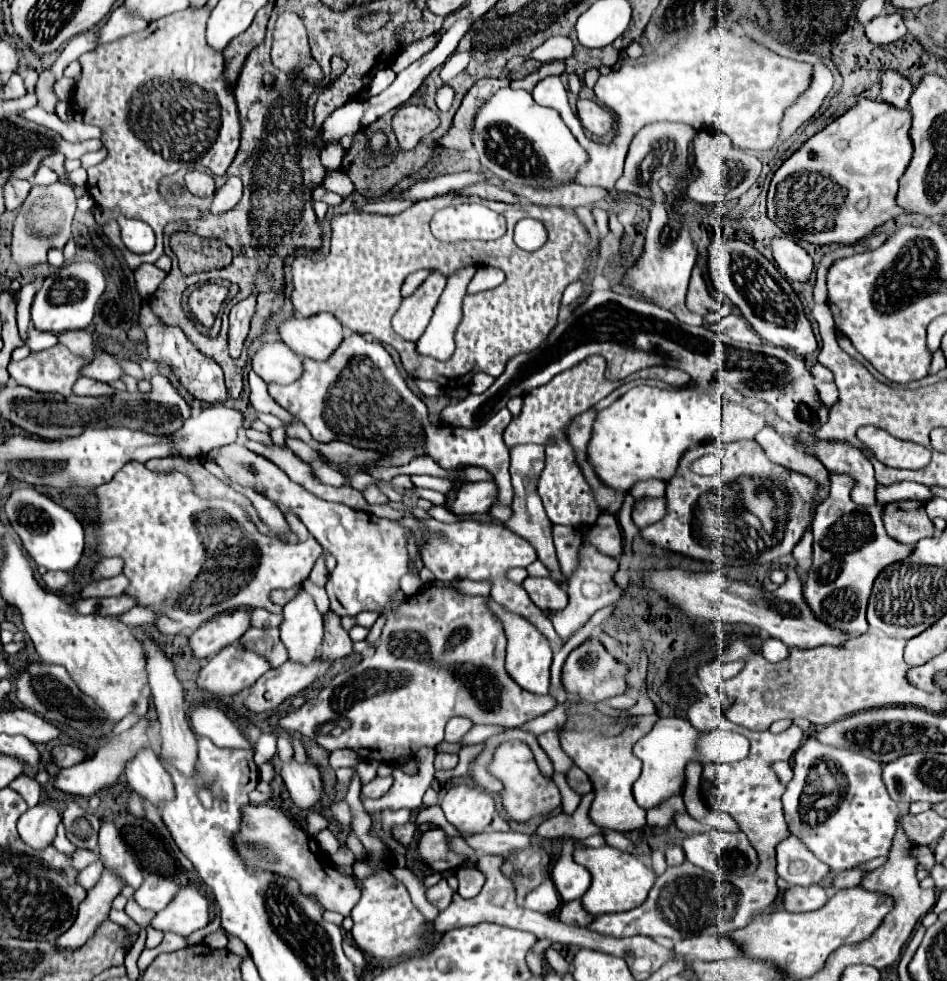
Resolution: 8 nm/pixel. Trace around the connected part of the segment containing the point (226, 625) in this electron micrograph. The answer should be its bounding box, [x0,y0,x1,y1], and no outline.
[190,609,250,659]

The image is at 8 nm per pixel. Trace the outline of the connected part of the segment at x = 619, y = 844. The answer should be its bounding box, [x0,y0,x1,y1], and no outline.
[602,829,632,851]

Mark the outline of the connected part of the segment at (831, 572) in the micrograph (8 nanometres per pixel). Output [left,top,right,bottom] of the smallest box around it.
[804,473,914,635]

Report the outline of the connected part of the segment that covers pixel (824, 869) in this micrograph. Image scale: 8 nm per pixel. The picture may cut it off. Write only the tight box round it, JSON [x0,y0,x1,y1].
[776,835,830,887]

